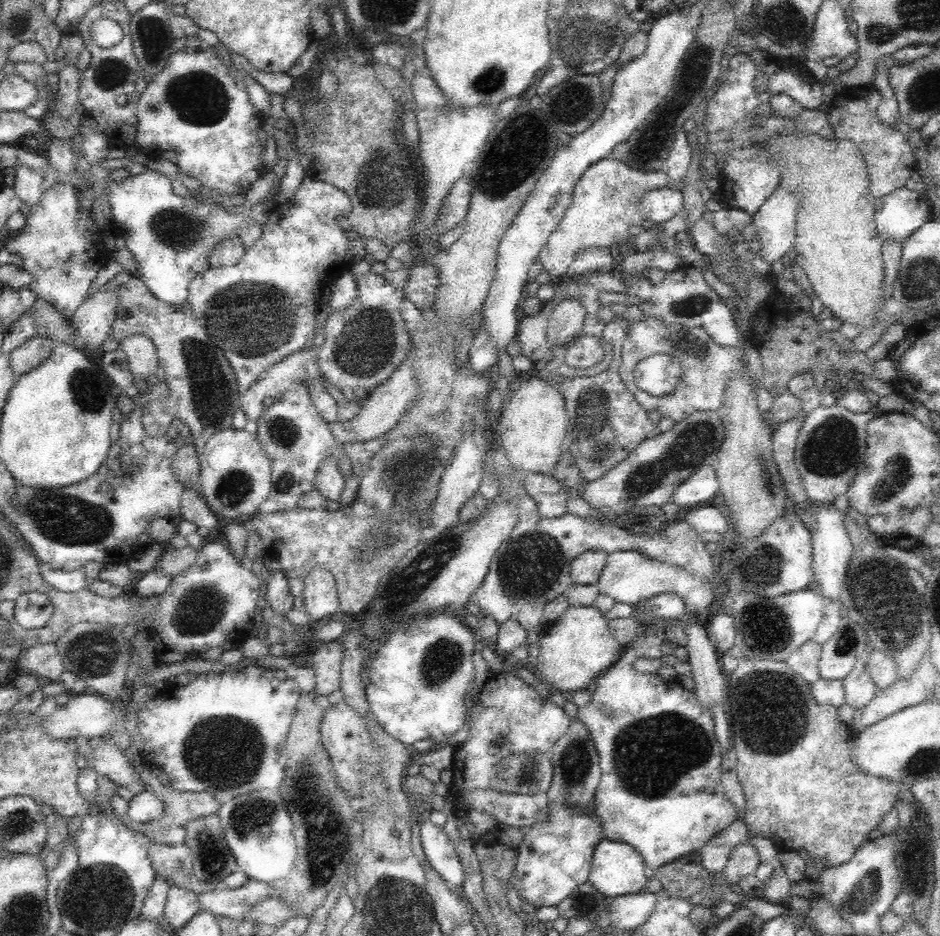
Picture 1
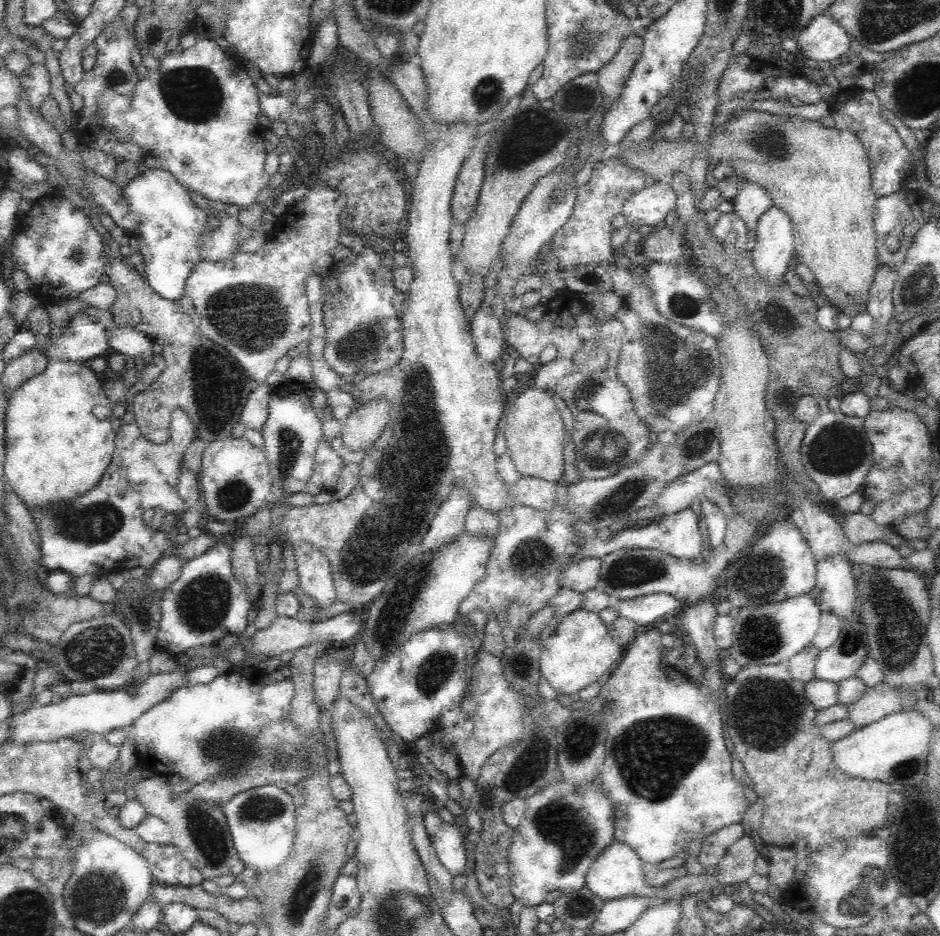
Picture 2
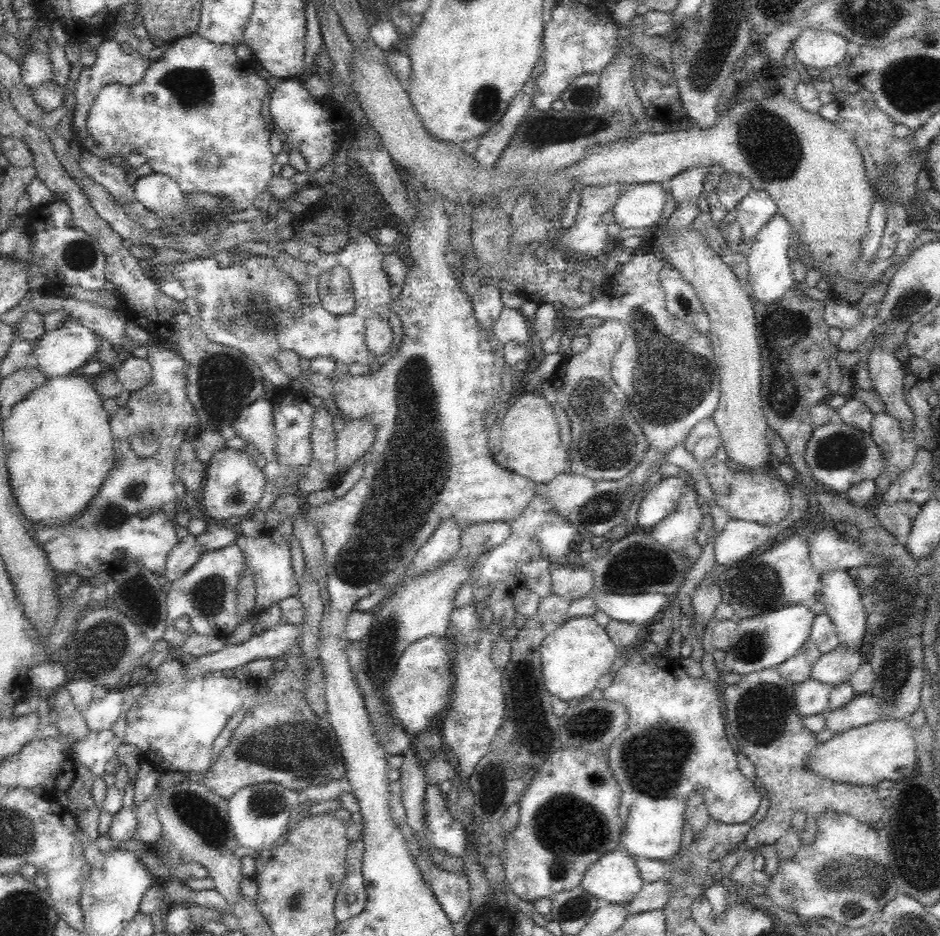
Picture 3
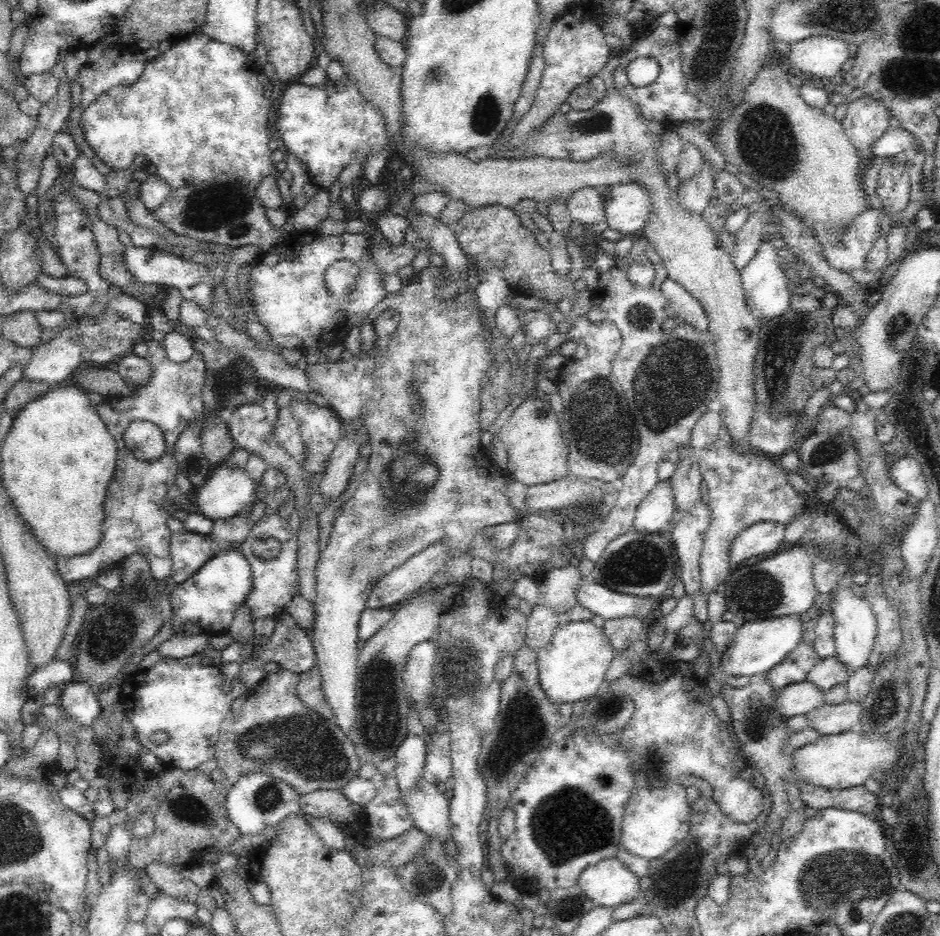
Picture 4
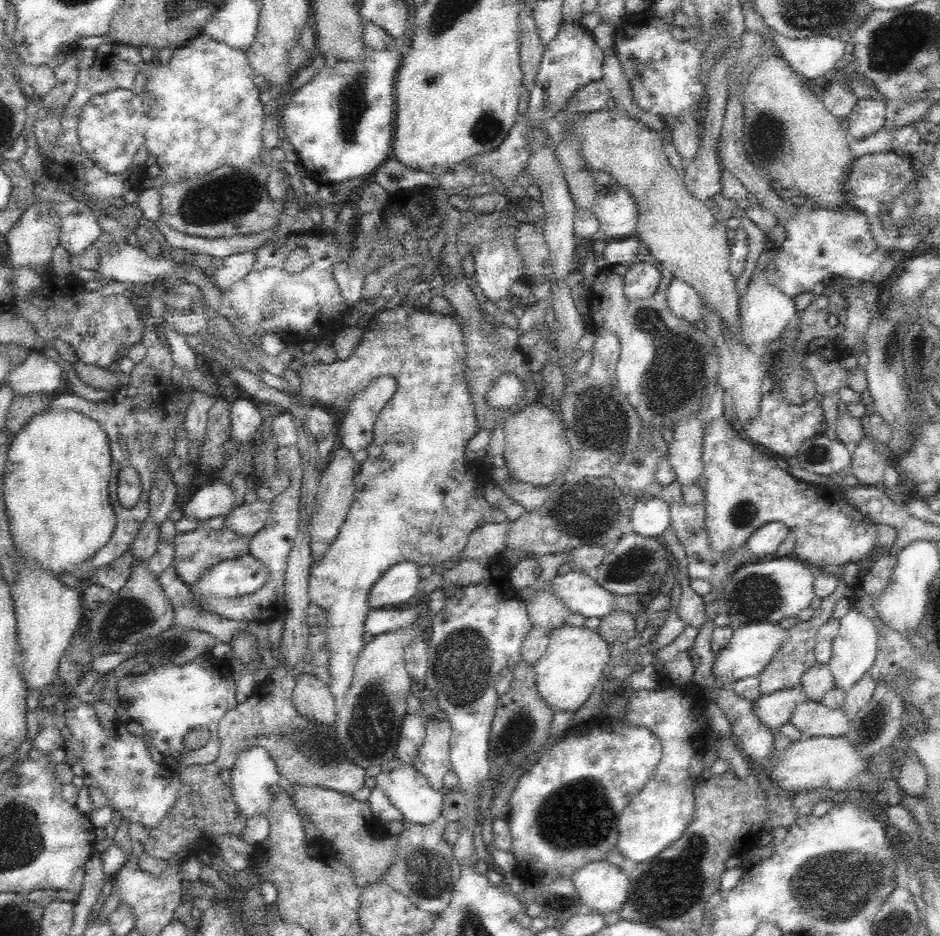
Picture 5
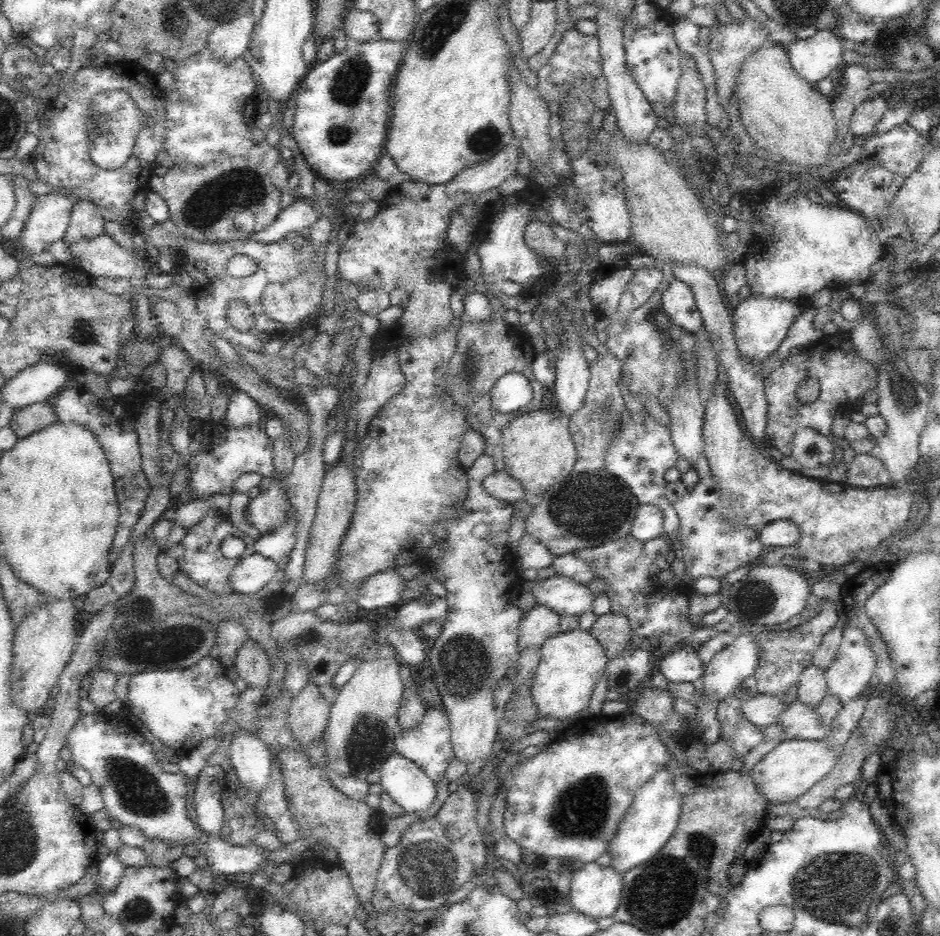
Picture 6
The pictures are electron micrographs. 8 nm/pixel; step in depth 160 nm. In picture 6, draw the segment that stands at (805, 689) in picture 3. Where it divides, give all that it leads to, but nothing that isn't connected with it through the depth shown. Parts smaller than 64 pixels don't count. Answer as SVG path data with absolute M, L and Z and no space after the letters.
M756 693L754 697L741 701L742 717L757 727L770 726L778 722L778 716L786 708L780 698L772 695Z

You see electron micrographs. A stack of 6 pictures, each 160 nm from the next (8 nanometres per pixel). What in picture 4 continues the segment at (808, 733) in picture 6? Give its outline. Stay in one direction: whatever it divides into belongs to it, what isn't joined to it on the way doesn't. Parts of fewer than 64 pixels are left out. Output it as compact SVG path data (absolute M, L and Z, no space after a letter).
M848 700L842 704L820 704L818 708L804 714L808 726L816 729L820 735L858 730L860 716L862 705Z

